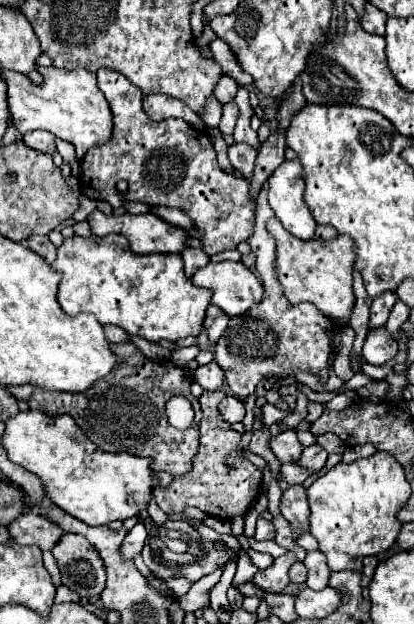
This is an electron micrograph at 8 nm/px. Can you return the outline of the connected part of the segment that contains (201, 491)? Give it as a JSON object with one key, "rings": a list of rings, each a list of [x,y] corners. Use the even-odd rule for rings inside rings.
{"rings":[[[206,391],[200,397],[200,405],[202,405],[202,421],[198,427],[200,445],[196,457],[192,459],[192,469],[180,477],[174,477],[174,481],[162,491],[154,491],[154,499],[164,513],[182,513],[184,507],[198,507],[212,517],[236,517],[252,507],[258,487],[262,485],[262,473],[250,461],[240,459],[240,455],[236,455],[234,469],[228,469],[224,465],[228,453],[238,453],[238,441],[242,435],[238,431],[232,431],[230,423],[220,419],[218,401],[222,397],[224,391],[216,391],[216,393]]]}

